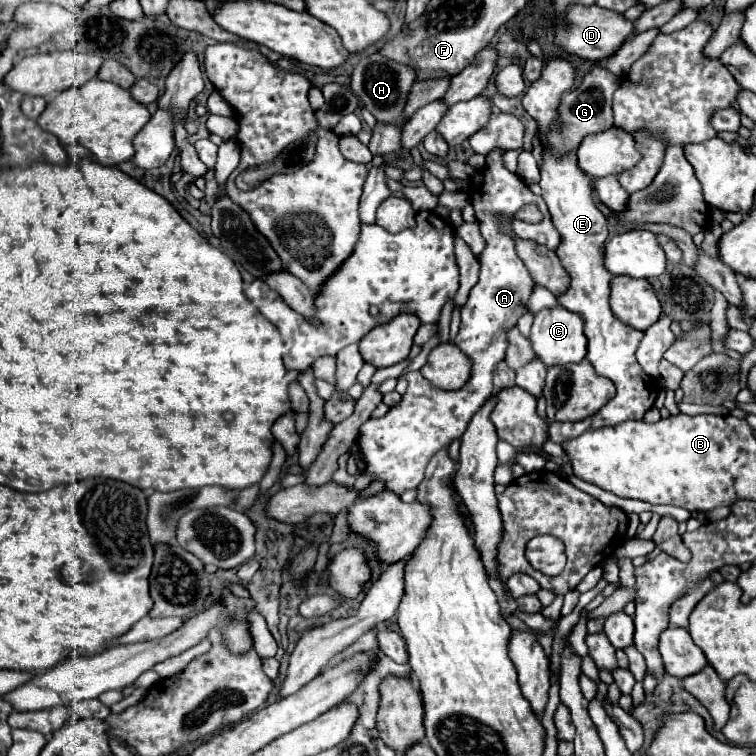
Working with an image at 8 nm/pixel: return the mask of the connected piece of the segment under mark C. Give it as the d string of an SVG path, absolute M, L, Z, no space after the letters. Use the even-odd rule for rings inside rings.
M561 304L555 308L547 308L535 314L533 328L531 328L531 344L535 354L541 358L545 366L555 366L555 364L571 364L571 362L581 362L587 354L587 338L583 332L583 318L573 314L571 310L565 310Z

